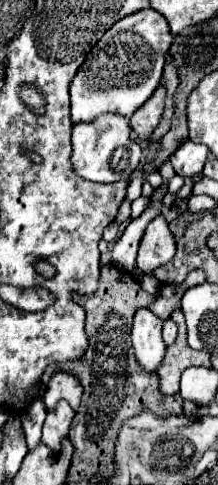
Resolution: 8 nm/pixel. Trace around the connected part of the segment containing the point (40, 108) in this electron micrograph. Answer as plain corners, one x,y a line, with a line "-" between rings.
22,83
20,85
20,101
36,115
44,115
46,113
46,99
44,93
36,87
36,85
28,85

